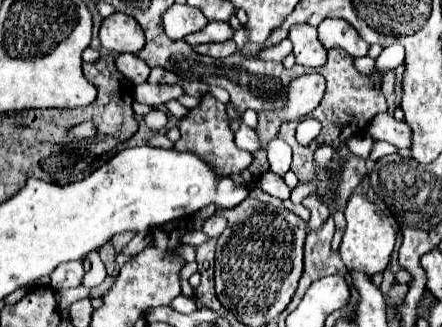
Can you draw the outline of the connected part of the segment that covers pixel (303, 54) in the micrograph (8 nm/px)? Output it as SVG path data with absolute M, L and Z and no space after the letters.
M295 25L289 33L289 39L293 43L293 55L295 63L303 67L321 67L327 63L327 49L323 49L321 41L317 39L317 29L311 25Z

